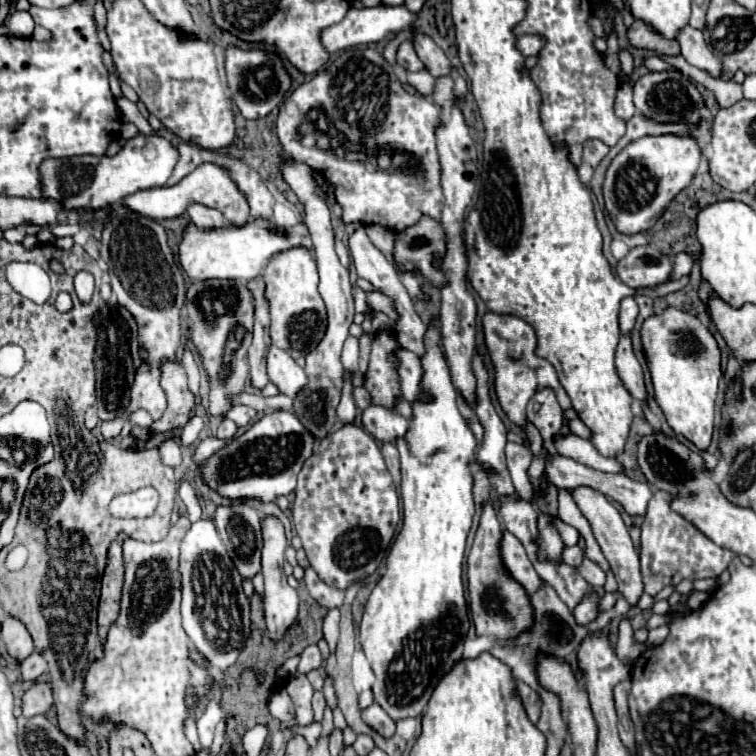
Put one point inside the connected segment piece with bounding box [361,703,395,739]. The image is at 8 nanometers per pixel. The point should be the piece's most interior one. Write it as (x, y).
(374, 716)

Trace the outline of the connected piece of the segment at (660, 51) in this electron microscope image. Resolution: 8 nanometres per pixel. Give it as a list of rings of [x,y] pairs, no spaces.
[[[633,21],[633,25],[627,29],[627,41],[635,49],[649,49],[657,55],[679,55],[679,43],[675,39],[663,39],[655,31],[651,31],[643,21]]]

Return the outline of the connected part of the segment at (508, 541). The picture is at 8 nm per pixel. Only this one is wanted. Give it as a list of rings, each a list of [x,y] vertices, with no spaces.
[[[509,531],[503,533],[503,541],[501,541],[501,555],[503,555],[503,563],[509,569],[509,573],[533,595],[537,589],[541,589],[543,579],[537,575],[537,571],[533,569],[533,563],[529,561],[525,547],[521,545],[521,541],[517,541],[517,537],[513,537]]]

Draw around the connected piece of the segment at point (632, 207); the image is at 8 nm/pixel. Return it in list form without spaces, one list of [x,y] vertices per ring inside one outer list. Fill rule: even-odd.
[[[647,135],[629,143],[611,163],[603,183],[605,207],[621,233],[645,233],[699,169],[701,149],[691,135]]]

